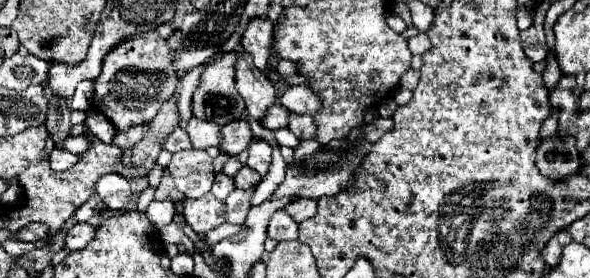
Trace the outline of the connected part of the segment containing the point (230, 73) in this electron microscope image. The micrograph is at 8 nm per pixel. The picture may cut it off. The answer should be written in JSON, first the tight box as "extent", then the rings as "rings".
{"extent":[191,52,245,126],"rings":[[[227,52],[205,66],[191,100],[195,118],[217,122],[219,126],[241,118],[245,106],[235,90],[235,60],[237,54]]]}

